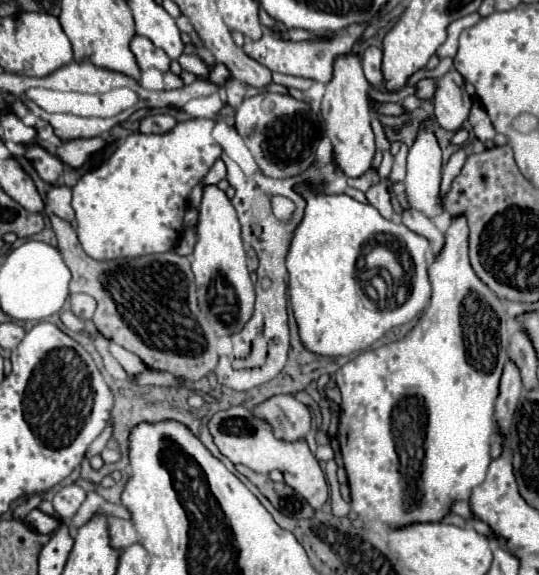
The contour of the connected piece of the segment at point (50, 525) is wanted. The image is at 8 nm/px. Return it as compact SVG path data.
M35 508L35 510L31 510L29 514L27 514L27 518L25 518L25 522L33 528L33 530L37 530L39 534L53 534L63 522L59 520L59 518L55 518L55 516L49 516L49 514L45 514L45 512L41 512L39 508Z

